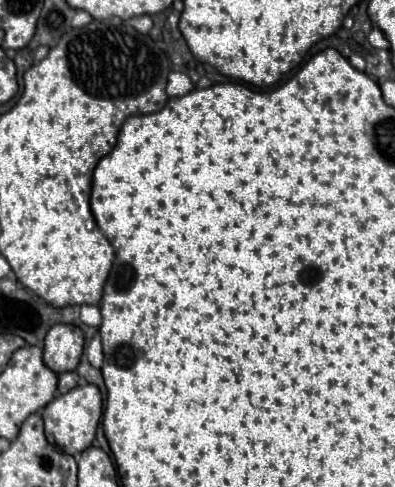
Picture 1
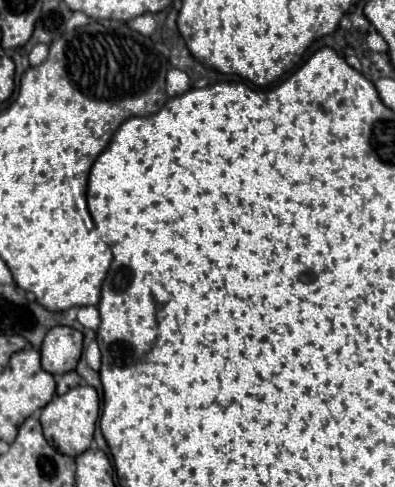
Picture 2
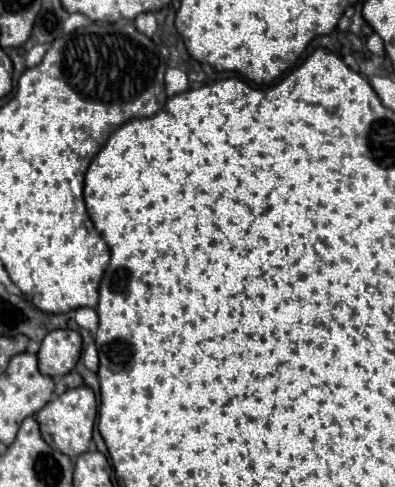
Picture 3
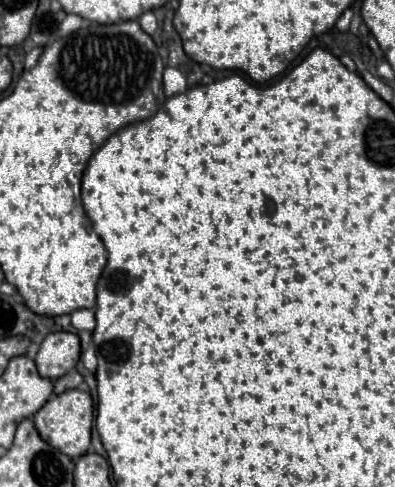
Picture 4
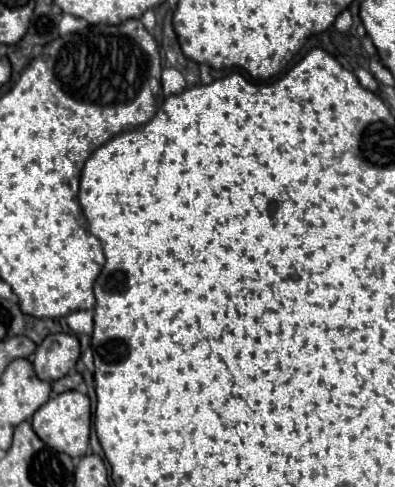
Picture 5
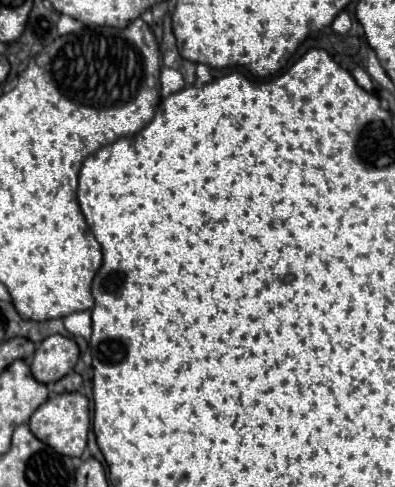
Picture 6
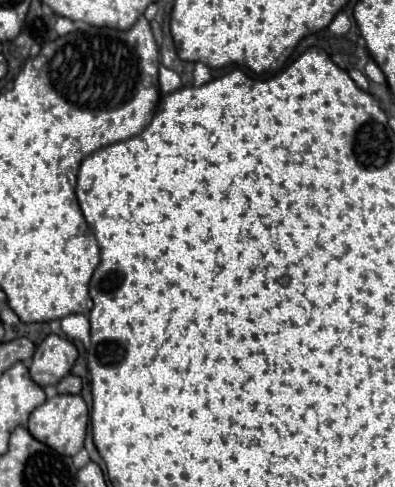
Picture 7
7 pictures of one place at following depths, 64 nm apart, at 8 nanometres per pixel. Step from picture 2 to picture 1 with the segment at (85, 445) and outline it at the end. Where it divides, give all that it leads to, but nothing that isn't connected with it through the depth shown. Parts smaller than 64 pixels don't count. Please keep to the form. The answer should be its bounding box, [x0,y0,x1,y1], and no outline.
[44,384,102,454]

